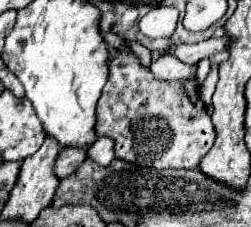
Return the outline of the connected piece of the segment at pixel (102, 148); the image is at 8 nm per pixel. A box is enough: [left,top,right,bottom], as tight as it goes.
[88,136,115,166]

